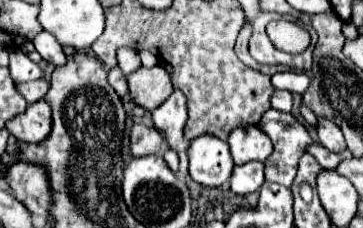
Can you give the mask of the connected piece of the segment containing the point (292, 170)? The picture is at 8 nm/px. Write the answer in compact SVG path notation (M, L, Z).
M269 109L261 117L259 129L271 137L275 147L265 161L265 181L289 189L297 173L299 157L303 155L307 145L313 143L313 139L291 113L281 113L277 109Z

